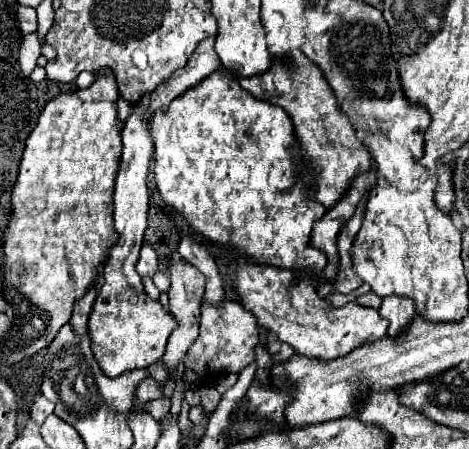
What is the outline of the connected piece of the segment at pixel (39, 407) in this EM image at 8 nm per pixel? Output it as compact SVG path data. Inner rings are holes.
M36 395L36 397L34 397L34 403L32 403L32 407L30 407L30 417L32 417L38 425L42 425L44 419L46 419L52 411L54 411L54 403L52 403L52 401L48 401L44 395Z

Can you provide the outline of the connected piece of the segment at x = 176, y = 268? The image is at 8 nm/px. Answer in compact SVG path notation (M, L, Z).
M170 259L170 283L172 283L170 285L170 291L168 291L168 295L170 295L170 313L176 317L178 327L172 331L172 335L168 339L168 345L166 345L166 353L162 357L162 365L164 365L164 369L168 373L174 371L178 365L184 363L190 345L198 337L200 311L202 311L202 295L204 295L206 279L202 279L202 273L194 265L184 263L184 261L172 261Z

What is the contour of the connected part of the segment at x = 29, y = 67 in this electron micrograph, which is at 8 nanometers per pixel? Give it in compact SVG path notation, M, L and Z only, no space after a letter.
M37 32L22 36L19 47L19 64L23 77L29 78L37 65L37 59L41 55L41 45Z

